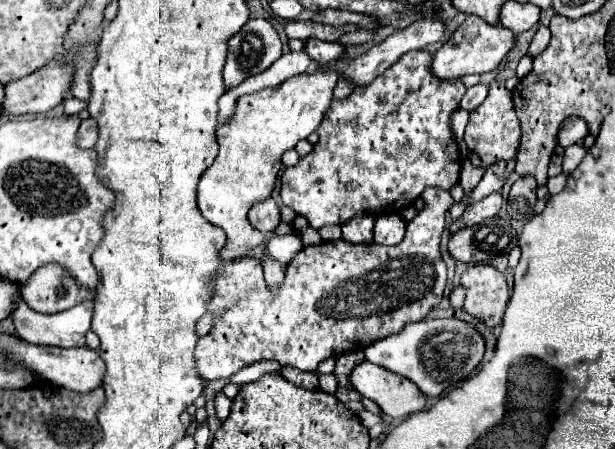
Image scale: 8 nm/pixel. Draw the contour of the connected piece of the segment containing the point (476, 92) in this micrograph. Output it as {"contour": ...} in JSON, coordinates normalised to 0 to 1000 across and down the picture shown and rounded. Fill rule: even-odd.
{"contour":[[[777,185],[777,189],[771,189],[771,194],[764,194],[758,203],[758,212],[751,216],[748,238],[758,243],[758,247],[771,247],[777,234],[784,234],[790,212],[793,212],[793,189],[790,185]]]}

